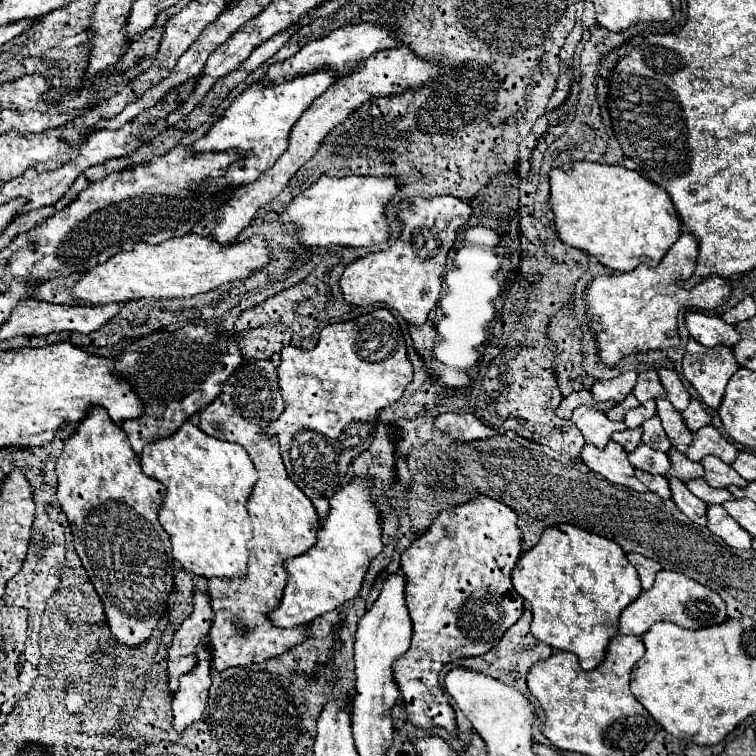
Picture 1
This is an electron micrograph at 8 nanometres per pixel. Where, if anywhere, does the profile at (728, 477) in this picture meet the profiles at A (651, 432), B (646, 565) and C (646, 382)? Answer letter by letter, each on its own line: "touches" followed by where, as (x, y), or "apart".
A: apart
B: apart
C: apart

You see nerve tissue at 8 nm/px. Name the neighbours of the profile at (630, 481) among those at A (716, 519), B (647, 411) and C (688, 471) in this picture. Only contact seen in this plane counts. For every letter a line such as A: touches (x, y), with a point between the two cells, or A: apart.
A: apart
B: apart
C: apart

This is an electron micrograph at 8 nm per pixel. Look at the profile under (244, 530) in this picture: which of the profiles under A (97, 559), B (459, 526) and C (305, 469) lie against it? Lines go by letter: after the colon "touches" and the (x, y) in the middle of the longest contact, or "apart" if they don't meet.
A: touches (159, 505)
B: apart
C: apart

